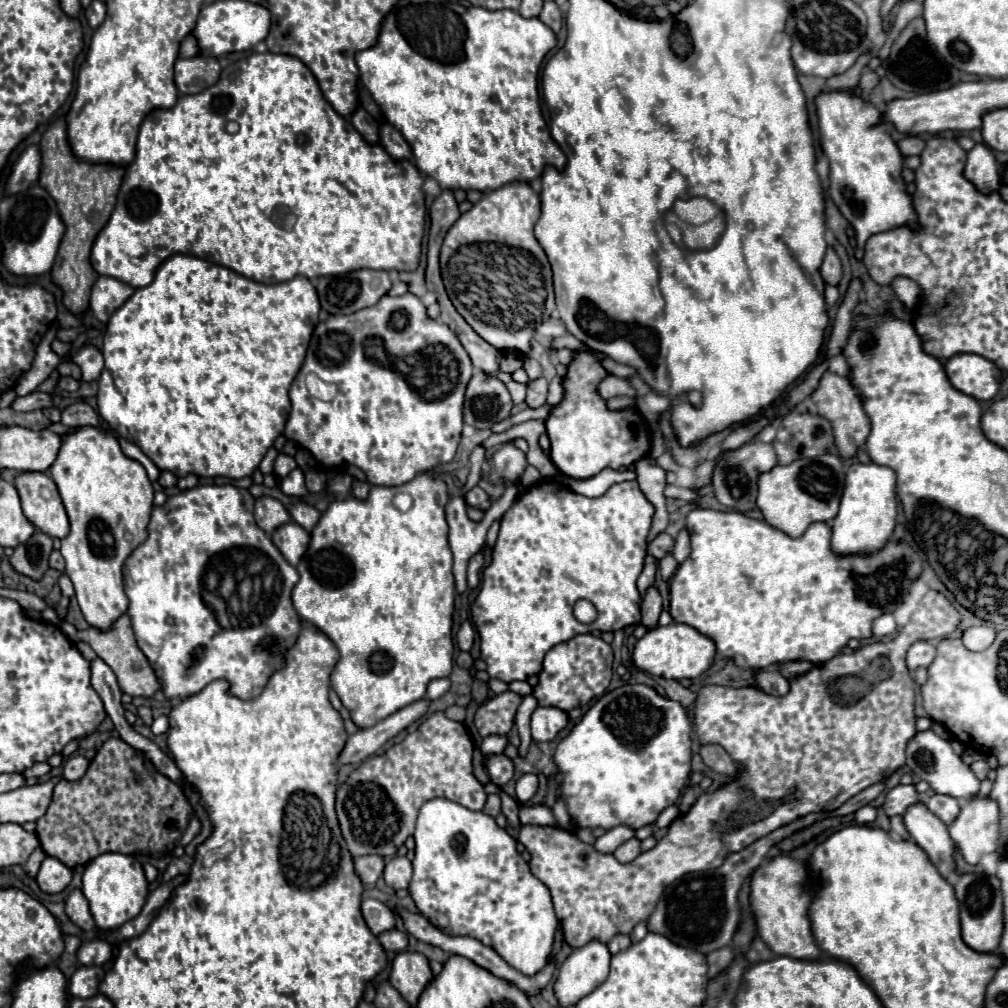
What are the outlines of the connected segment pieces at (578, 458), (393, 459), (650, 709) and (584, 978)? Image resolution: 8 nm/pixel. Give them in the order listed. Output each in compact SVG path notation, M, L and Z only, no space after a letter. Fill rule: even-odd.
M576 352L576 360L568 366L568 374L564 378L566 396L546 418L550 460L562 474L574 480L592 478L604 468L618 470L622 466L630 466L650 450L650 434L640 412L636 408L612 412L598 396L596 386L608 374L600 366L600 358L604 358L604 354Z
M410 292L404 294L404 296L396 296L396 298L384 296L372 308L364 308L364 310L348 314L348 316L330 316L328 320L324 320L316 326L316 330L312 334L312 340L310 340L310 346L308 346L304 366L300 368L296 380L290 386L292 410L290 410L290 418L286 422L284 436L288 440L298 442L304 450L308 450L312 454L312 458L326 470L338 470L342 466L352 464L352 466L358 466L368 476L368 482L372 486L400 486L400 484L406 484L410 480L414 480L422 472L432 472L432 468L436 468L438 464L448 464L448 462L454 460L456 448L458 448L460 436L462 436L462 404L464 404L464 390L466 390L466 384L468 384L470 376L472 376L472 362L470 362L466 350L462 348L462 344L458 342L458 338L454 336L454 332L446 324L438 324L438 322L434 322L426 316L426 308L420 302L420 298L416 298ZM308 372L314 372L318 378L336 384L338 386L338 396L332 402L314 400L308 394L306 384L304 384L304 378L306 378Z
M624 684L598 698L572 732L558 744L554 754L554 762L562 772L562 798L576 826L590 830L628 826L638 830L652 824L662 810L678 802L688 784L692 758L690 734L692 726L686 710L644 684Z
M592 940L582 948L576 948L560 966L558 980L554 984L560 1006L576 1004L600 982L608 978L610 952L608 946Z

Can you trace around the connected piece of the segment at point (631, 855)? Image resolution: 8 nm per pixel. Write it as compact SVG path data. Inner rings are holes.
M630 838L630 840L628 840L628 842L624 842L622 846L618 846L618 848L616 848L616 852L614 852L616 860L620 860L622 864L632 862L638 854L640 854L640 842L638 842L636 838Z

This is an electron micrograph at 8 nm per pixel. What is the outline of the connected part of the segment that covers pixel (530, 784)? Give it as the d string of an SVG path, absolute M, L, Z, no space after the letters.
M522 774L516 782L516 798L518 802L528 802L538 790L538 778L536 774Z

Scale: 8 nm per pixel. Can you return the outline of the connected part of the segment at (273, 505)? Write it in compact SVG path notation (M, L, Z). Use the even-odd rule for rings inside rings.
M262 496L256 500L256 510L254 510L254 518L256 518L256 524L266 532L266 534L272 534L278 526L290 522L290 514L288 510L274 498L270 496Z

